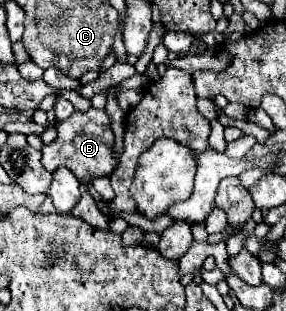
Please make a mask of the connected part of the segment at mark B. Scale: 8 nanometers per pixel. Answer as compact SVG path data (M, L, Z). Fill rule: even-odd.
M89 109L87 113L79 113L75 111L69 119L61 121L57 127L57 141L53 141L51 145L43 145L41 153L41 163L45 165L45 169L55 171L57 167L67 167L75 173L75 177L79 181L91 181L95 177L107 177L113 173L113 169L117 167L117 159L113 159L113 133L109 129L109 117L105 115L105 111L101 109Z

